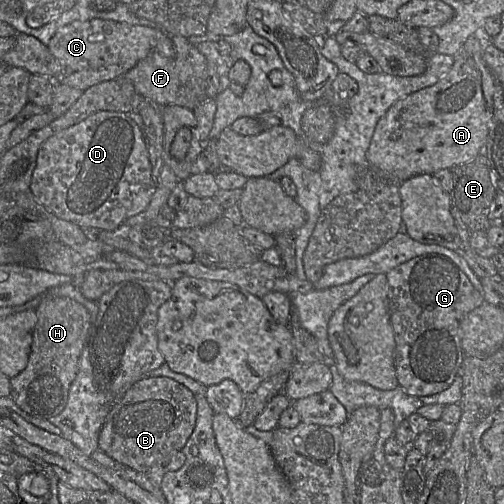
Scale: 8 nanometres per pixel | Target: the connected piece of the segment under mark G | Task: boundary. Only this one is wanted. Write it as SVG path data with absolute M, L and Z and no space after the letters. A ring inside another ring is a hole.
M430 253L414 257L388 273L390 321L394 330L394 365L399 386L410 396L427 397L441 393L453 383L464 359L459 327L463 318L485 300L466 274L448 257Z

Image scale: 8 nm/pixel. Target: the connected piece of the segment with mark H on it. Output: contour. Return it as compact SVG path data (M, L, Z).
M68 297L44 299L36 312L38 321L28 362L24 370L9 378L10 397L26 413L48 420L60 414L67 404L92 322L86 307Z

